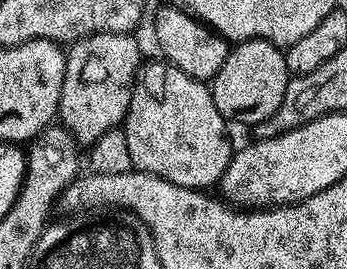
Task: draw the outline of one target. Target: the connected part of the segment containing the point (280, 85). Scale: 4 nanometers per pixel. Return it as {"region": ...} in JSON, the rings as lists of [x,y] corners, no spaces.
{"region":[[[240,40],[228,51],[225,62],[221,62],[221,70],[209,81],[209,87],[224,120],[254,126],[265,122],[265,118],[281,106],[288,79],[284,49],[267,40]]]}

